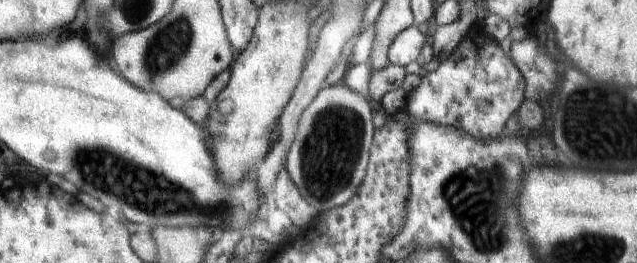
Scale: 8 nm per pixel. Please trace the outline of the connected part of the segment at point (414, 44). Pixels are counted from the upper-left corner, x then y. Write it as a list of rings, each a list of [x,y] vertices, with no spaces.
[[[415,25],[400,31],[388,50],[390,63],[405,67],[415,61],[421,53],[421,47],[425,45],[425,38],[423,32]]]

